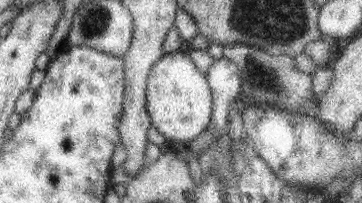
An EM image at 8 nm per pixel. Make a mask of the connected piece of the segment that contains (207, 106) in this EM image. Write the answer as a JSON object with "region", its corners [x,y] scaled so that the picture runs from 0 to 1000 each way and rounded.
{"region":[[[486,246],[445,271],[417,325],[401,404],[401,537],[417,621],[459,690],[522,700],[569,640],[583,562],[583,468],[566,365],[522,291],[519,256]]]}

